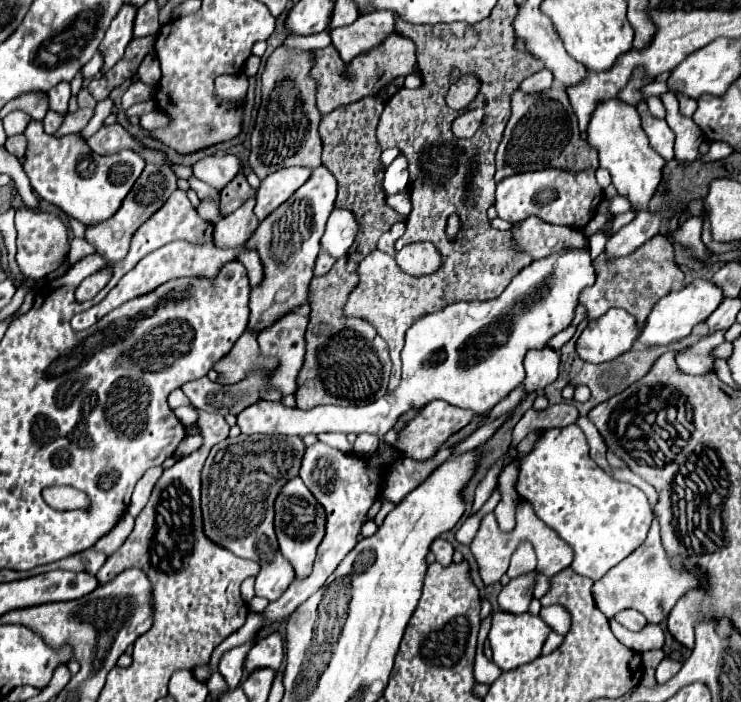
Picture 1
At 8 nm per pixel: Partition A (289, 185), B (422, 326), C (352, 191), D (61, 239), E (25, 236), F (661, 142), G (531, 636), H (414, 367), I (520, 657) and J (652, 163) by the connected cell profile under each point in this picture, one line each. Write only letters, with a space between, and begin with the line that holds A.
A
B H
C
D E
F
G I
J

